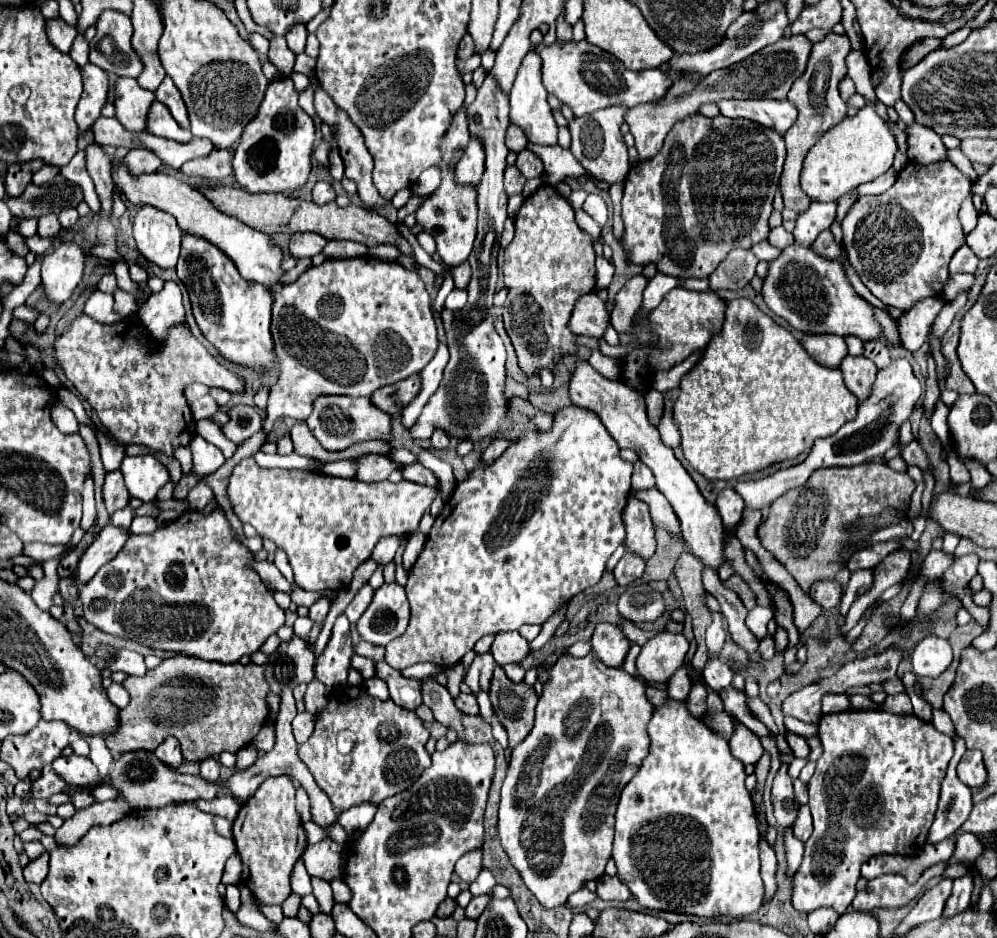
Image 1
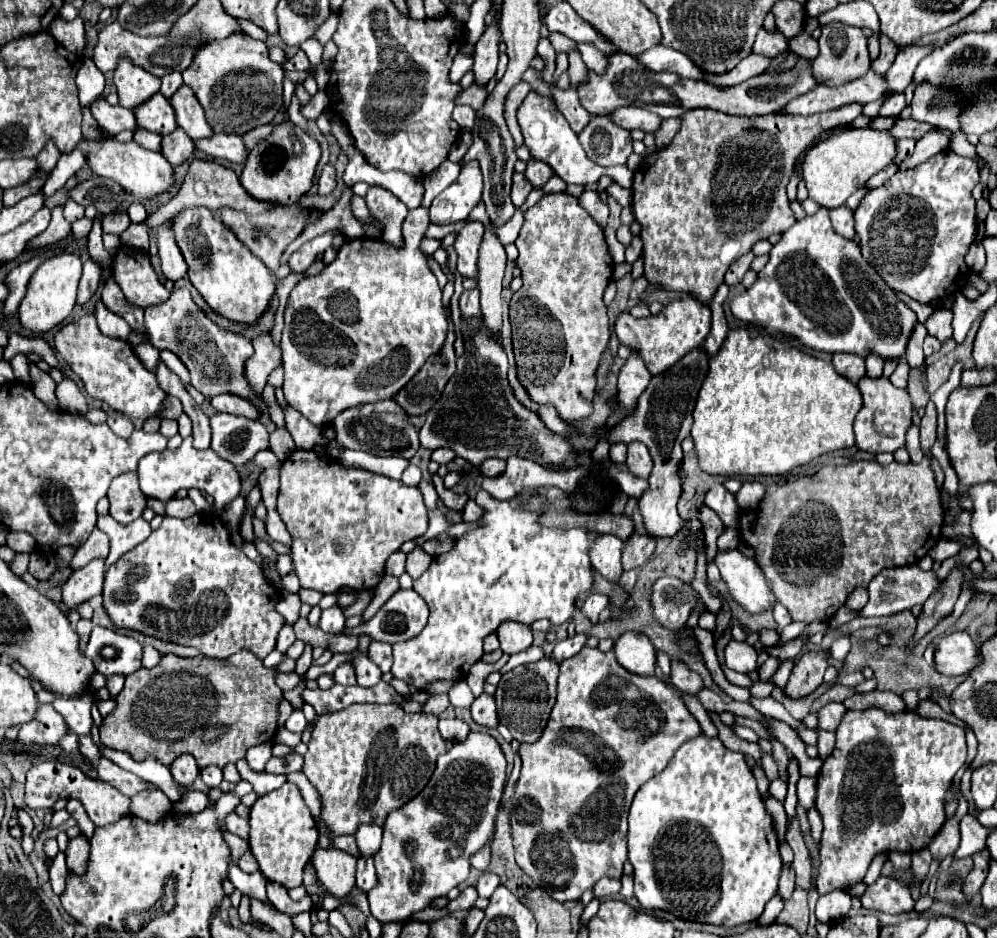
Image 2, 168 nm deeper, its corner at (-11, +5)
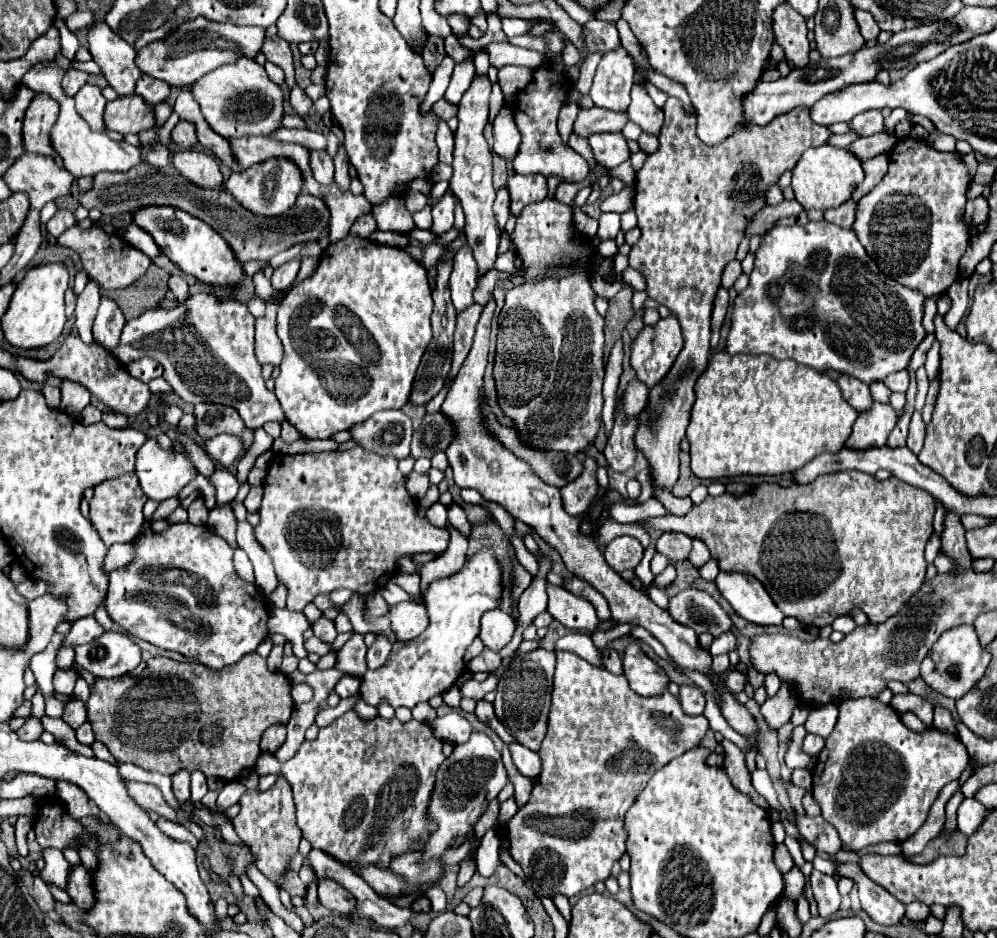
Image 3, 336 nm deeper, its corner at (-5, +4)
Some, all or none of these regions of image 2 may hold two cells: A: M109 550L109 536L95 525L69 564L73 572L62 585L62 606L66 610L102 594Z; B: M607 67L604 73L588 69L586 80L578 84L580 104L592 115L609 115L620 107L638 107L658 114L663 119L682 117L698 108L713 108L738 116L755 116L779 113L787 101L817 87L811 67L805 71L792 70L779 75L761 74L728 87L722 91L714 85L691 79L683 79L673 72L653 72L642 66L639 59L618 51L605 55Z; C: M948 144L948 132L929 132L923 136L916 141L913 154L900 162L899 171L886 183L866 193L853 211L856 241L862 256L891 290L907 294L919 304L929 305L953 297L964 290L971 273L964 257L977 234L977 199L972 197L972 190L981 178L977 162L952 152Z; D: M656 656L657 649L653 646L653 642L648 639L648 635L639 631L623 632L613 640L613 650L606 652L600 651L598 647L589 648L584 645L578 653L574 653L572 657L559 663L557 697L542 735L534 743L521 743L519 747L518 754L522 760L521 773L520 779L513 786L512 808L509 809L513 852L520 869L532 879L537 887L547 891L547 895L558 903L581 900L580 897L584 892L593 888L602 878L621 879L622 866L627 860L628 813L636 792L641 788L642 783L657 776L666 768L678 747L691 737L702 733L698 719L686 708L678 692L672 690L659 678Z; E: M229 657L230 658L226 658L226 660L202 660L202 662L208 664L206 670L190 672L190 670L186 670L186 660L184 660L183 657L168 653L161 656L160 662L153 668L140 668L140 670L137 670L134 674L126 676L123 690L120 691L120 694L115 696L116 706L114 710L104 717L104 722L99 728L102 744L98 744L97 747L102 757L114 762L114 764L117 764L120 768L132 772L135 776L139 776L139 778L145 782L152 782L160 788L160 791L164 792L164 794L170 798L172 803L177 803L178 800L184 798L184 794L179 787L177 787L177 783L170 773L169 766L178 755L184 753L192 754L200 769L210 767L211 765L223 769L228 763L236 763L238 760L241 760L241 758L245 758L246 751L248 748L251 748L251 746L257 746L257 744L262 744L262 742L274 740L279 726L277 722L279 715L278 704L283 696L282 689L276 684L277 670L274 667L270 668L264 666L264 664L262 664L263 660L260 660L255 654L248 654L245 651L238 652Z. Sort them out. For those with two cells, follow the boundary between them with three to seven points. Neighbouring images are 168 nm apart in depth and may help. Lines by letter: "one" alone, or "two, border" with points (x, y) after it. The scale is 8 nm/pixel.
A: two, border (105, 558), (101, 556), (93, 558), (73, 571)
B: one
C: two, border (947, 149), (934, 153), (913, 167), (899, 171)
D: two, border (613, 650), (614, 658), (628, 671), (639, 675), (657, 674)
E: two, border (102, 743), (127, 752), (137, 760), (152, 756), (158, 762), (168, 767)

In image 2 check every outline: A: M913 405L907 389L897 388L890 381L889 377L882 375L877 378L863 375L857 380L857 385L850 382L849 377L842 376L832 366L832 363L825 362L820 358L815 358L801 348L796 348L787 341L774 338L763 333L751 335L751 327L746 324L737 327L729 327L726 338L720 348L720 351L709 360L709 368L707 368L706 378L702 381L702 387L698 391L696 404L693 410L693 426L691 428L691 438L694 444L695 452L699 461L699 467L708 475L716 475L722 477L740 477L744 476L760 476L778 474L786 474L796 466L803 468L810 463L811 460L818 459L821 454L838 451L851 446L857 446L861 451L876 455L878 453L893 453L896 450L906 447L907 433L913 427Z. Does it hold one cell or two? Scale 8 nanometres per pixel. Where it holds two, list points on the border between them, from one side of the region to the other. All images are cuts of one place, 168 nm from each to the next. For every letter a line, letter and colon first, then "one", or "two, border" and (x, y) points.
A: two, border (857, 385), (857, 390), (861, 394), (862, 405), (857, 411), (852, 425), (855, 444)

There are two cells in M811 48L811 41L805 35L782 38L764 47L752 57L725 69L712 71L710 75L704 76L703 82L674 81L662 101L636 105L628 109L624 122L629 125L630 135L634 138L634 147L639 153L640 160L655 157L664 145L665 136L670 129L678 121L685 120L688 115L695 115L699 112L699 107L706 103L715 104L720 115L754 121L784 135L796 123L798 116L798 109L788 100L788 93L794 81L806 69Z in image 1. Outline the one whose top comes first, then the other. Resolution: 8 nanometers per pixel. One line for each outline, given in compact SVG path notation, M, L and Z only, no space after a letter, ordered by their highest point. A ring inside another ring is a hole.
M805 35L782 38L772 45L764 47L752 57L725 69L712 71L710 75L704 76L703 82L674 81L662 101L636 105L632 109L628 109L624 122L629 125L630 135L634 138L634 147L639 153L640 160L655 157L664 145L665 136L670 129L678 121L685 120L688 115L695 115L699 112L699 107L703 104L714 104L715 101L726 99L788 99L791 86L806 69L811 48L811 41Z
M767 98L726 99L714 102L720 115L728 118L744 118L763 127L775 129L781 135L796 123L798 109L788 99Z

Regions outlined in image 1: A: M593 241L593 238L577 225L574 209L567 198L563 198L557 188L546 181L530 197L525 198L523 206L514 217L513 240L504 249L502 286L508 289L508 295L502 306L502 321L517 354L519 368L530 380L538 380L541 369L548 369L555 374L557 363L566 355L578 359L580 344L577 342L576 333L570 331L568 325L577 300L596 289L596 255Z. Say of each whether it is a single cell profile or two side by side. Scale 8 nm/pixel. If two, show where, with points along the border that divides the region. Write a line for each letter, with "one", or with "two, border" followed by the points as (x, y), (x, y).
A: one

